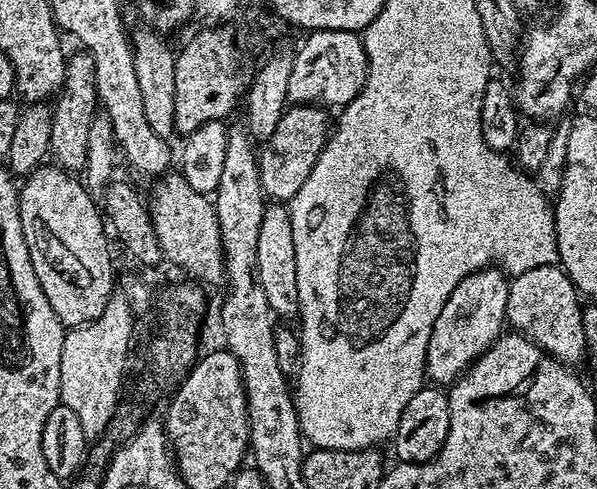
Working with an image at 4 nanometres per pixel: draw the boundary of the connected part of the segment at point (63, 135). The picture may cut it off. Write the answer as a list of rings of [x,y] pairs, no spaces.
[[[77,52],[65,60],[66,77],[63,88],[57,94],[52,107],[50,131],[49,156],[57,166],[69,173],[78,173],[84,168],[86,149],[89,147],[90,125],[98,111],[94,59],[88,52]]]

